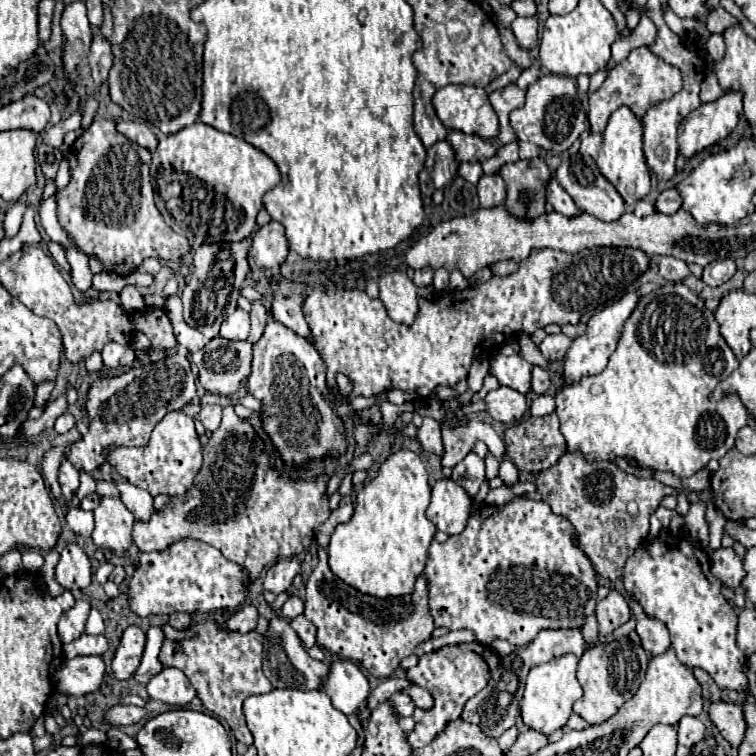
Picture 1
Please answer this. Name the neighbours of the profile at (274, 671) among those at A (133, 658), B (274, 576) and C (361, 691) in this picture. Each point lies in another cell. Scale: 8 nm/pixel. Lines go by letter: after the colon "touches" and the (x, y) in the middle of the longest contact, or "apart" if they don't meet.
A: apart
B: apart
C: touches (325, 675)

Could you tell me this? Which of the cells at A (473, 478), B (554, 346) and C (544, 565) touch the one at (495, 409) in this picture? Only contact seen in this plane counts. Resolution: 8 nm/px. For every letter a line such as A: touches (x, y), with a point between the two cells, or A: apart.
A: apart
B: apart
C: apart

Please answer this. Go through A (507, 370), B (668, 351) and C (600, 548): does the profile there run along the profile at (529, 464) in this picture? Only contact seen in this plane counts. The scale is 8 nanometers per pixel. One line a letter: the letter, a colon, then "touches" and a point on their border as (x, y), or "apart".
A: apart
B: touches (560, 430)
C: touches (551, 465)

